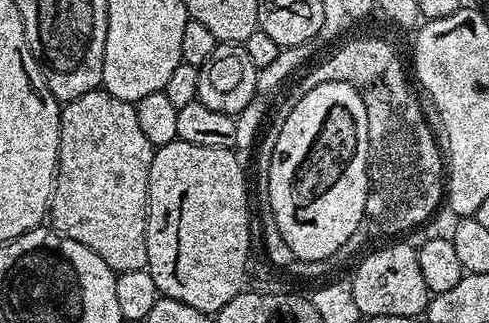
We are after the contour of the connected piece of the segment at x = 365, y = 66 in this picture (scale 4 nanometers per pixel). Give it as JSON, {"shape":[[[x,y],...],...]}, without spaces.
{"shape":[[[365,36],[362,40],[347,41],[322,64],[307,71],[302,71],[285,88],[290,87],[286,92],[278,91],[272,97],[268,115],[259,129],[261,141],[257,144],[257,152],[261,158],[267,158],[273,152],[275,138],[283,126],[285,116],[295,110],[299,98],[303,98],[307,90],[315,90],[315,86],[323,86],[323,82],[347,82],[357,88],[357,93],[363,98],[363,106],[367,106],[369,206],[364,231],[369,231],[373,236],[397,238],[400,232],[409,232],[427,223],[433,211],[443,204],[443,153],[438,137],[431,124],[429,129],[425,112],[413,93],[414,85],[406,61],[405,64],[401,61],[400,54],[387,41],[377,36]]]}

